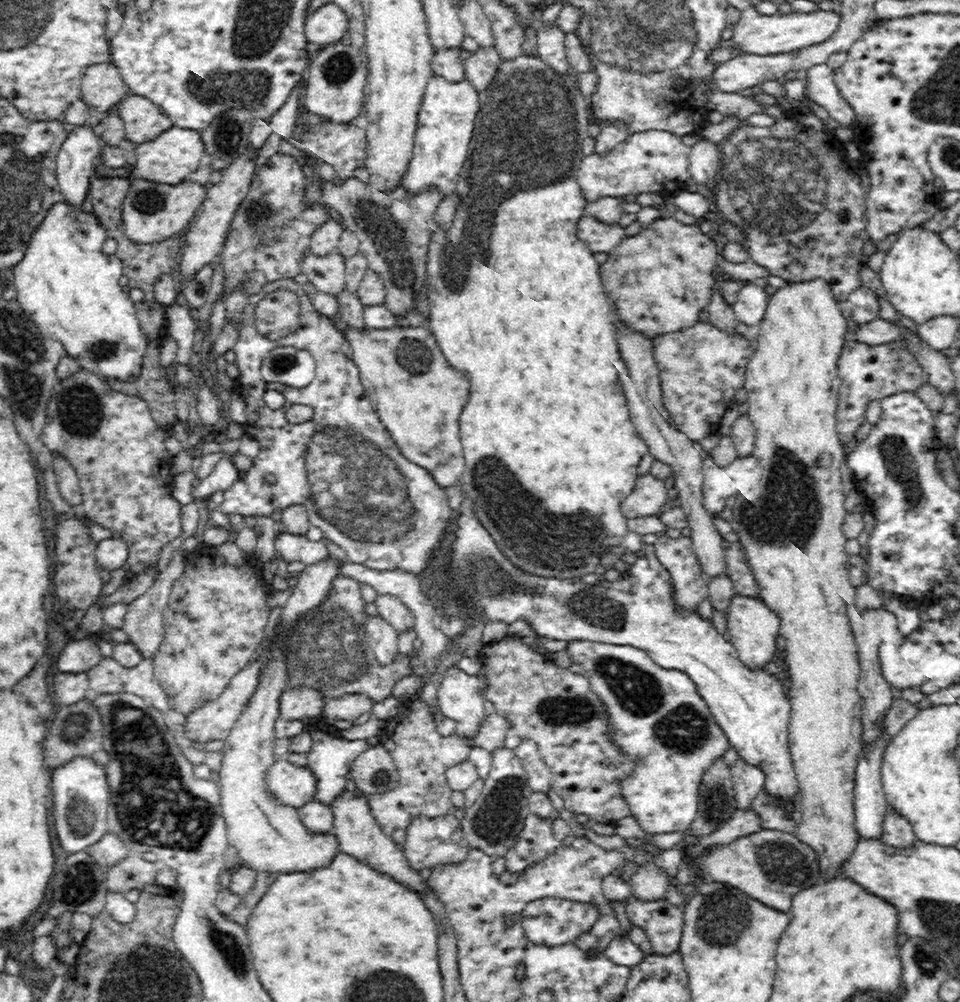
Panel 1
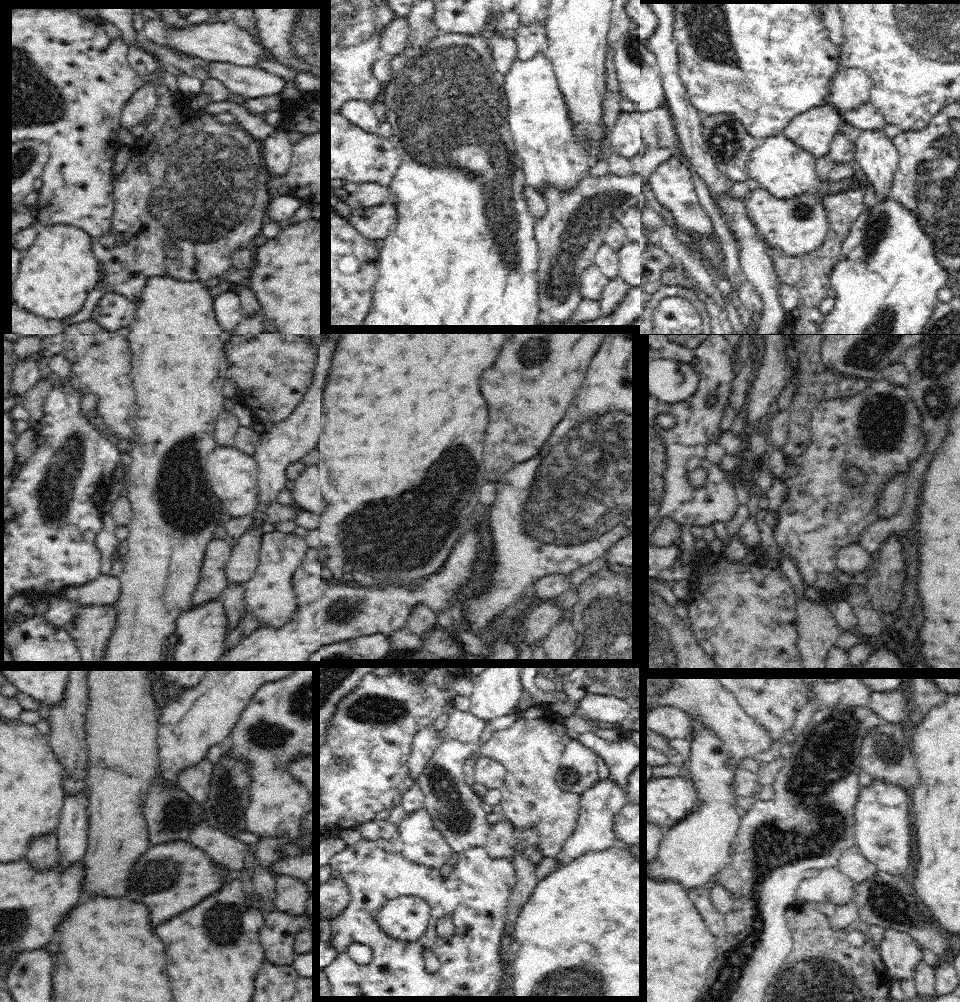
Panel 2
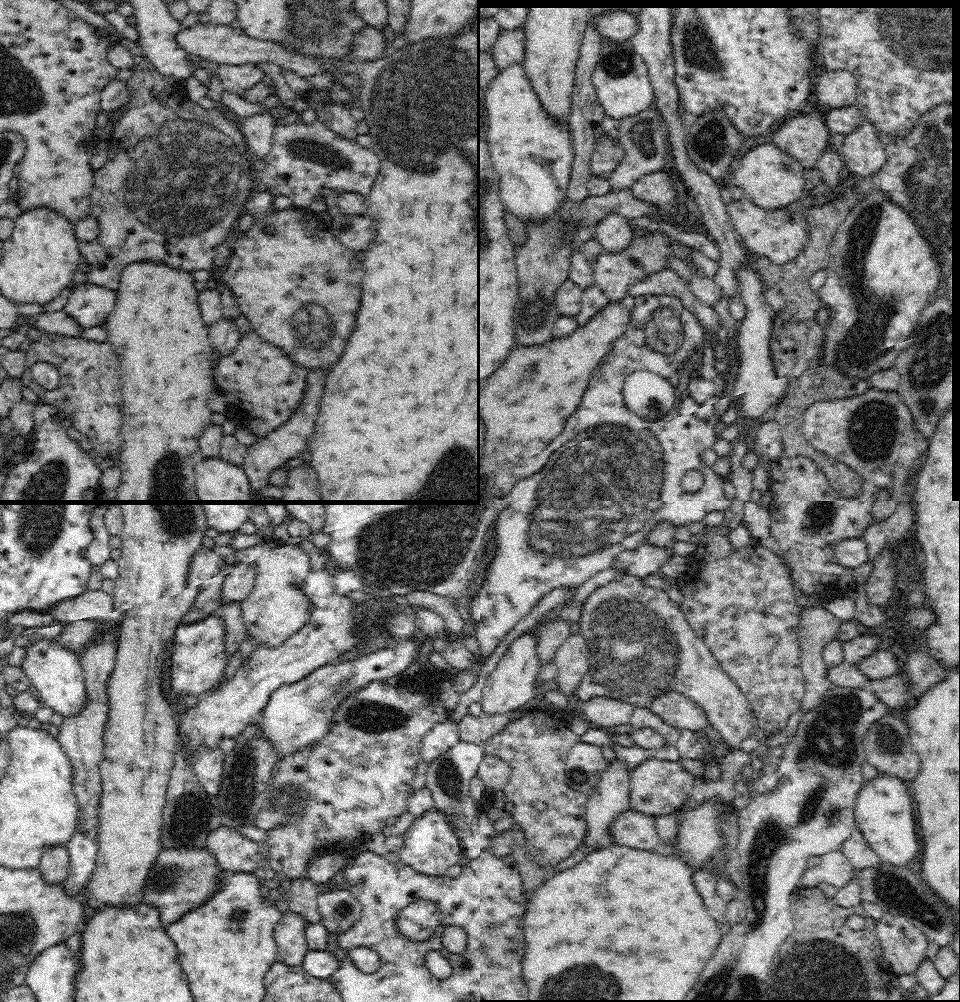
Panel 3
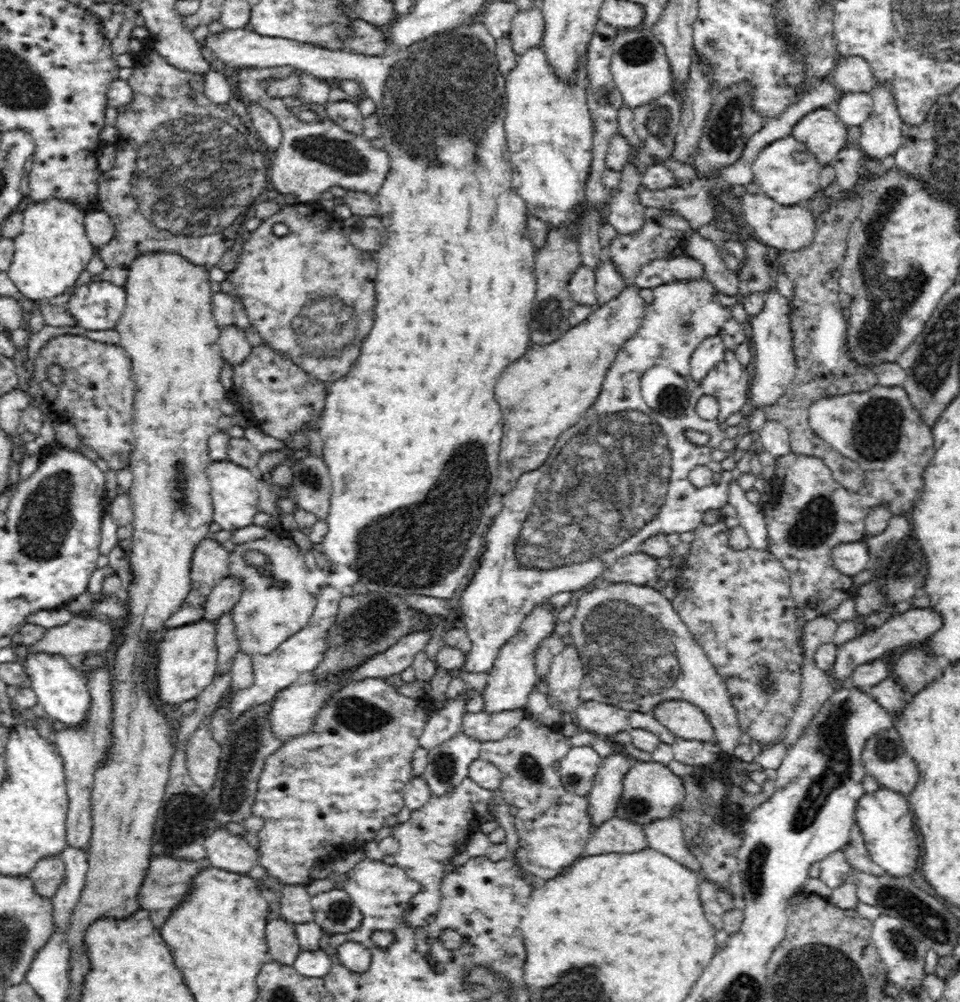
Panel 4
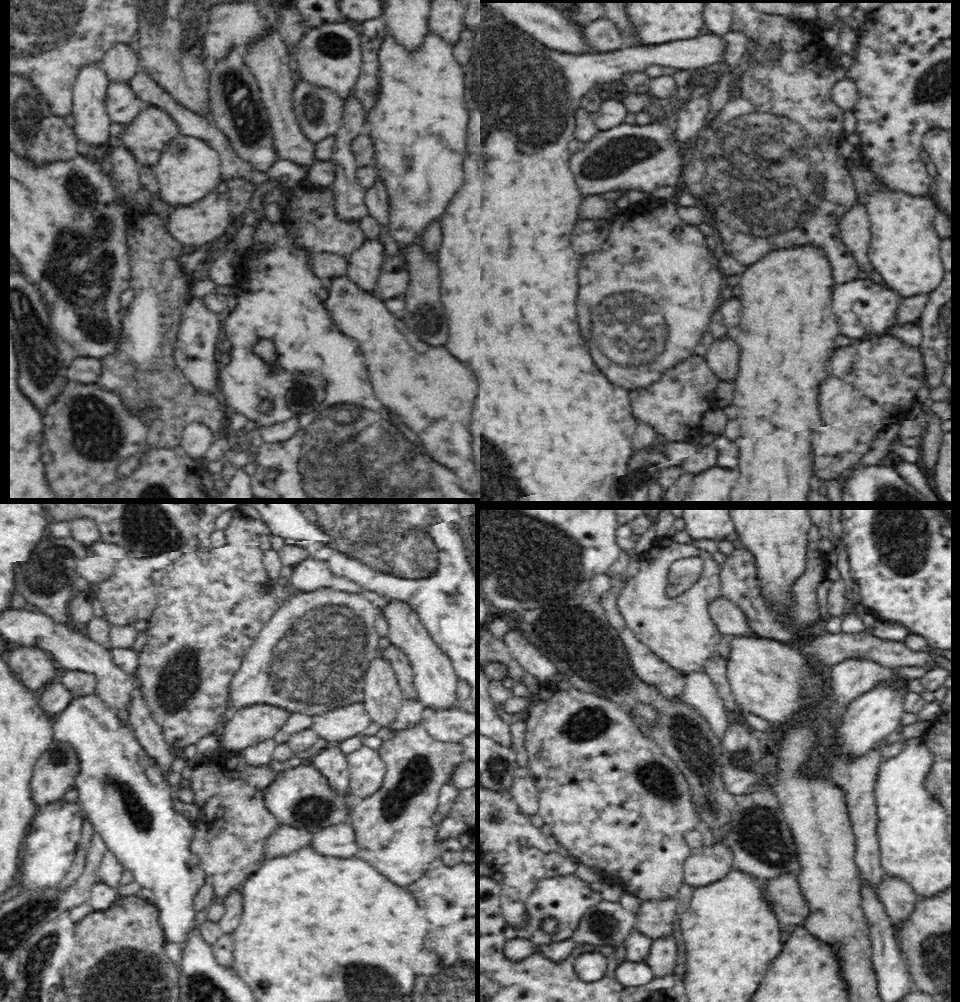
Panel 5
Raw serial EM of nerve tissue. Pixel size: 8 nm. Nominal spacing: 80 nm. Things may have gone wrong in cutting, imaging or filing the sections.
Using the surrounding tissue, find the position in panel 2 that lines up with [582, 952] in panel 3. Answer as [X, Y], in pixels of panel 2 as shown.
[576, 951]

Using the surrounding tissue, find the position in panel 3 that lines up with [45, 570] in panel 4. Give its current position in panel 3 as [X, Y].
[38, 575]

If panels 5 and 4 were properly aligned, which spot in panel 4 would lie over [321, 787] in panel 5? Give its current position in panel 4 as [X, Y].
[626, 783]

